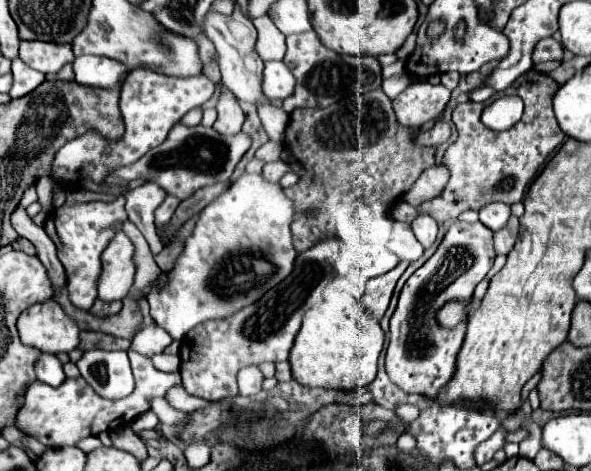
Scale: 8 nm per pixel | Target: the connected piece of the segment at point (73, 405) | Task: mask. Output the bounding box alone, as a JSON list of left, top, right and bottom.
[19,349,181,447]

